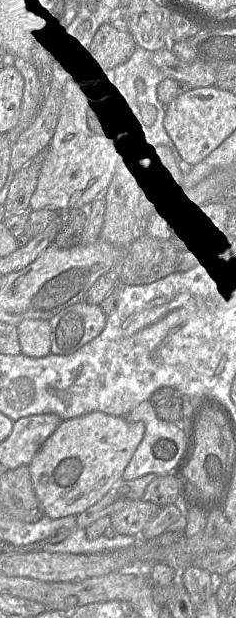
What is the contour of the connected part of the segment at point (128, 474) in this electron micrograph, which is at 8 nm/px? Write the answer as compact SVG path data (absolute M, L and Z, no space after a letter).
M149 400L141 402L124 417L128 422L144 422L145 433L126 466L122 478L124 480L133 480L150 473L172 475L187 450L183 427L179 423L171 423L159 419L154 406Z

